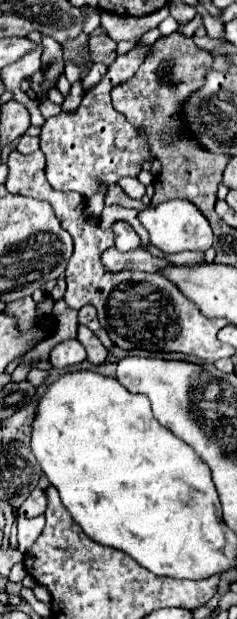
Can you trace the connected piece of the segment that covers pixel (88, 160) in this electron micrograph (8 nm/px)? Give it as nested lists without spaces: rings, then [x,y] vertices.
[[[137,44],[129,52],[115,58],[115,62],[107,68],[107,74],[99,84],[87,90],[81,106],[75,114],[61,112],[45,122],[41,128],[41,152],[47,158],[47,180],[55,190],[75,190],[85,198],[91,198],[97,192],[97,182],[103,180],[107,184],[115,184],[123,176],[137,176],[141,172],[143,162],[153,160],[143,130],[131,126],[123,114],[113,108],[111,90],[127,82],[137,68],[143,64],[145,56],[151,52],[151,46]]]

